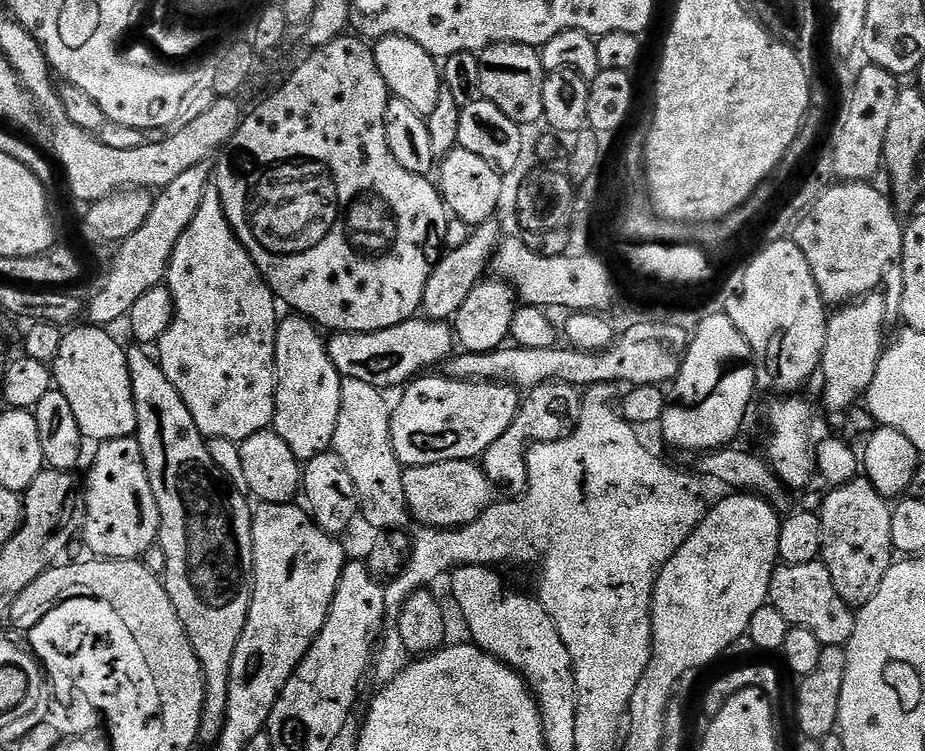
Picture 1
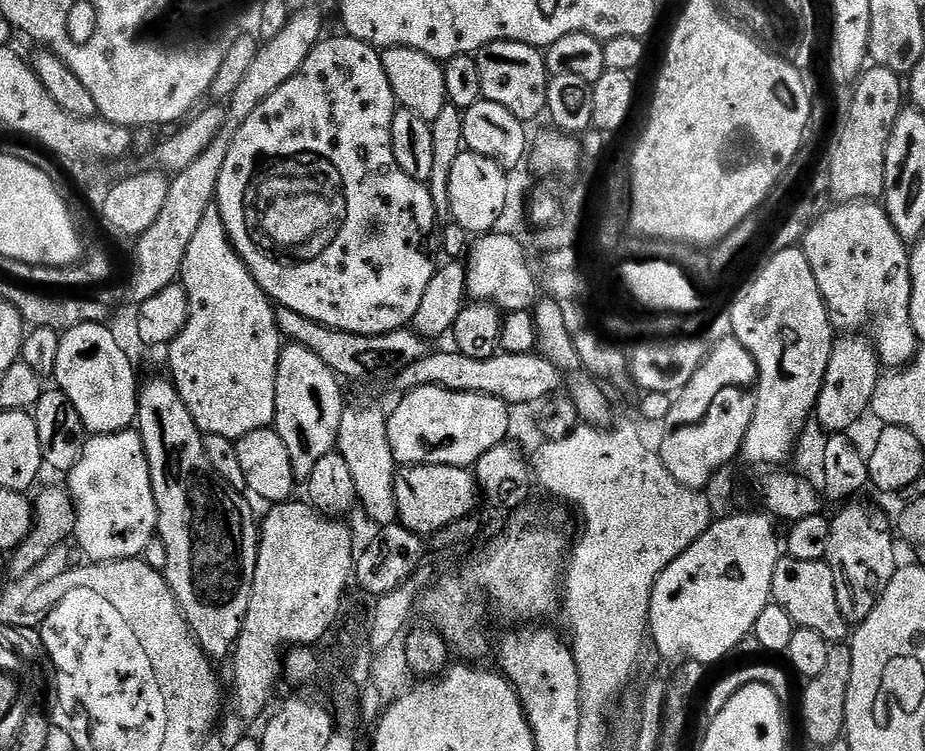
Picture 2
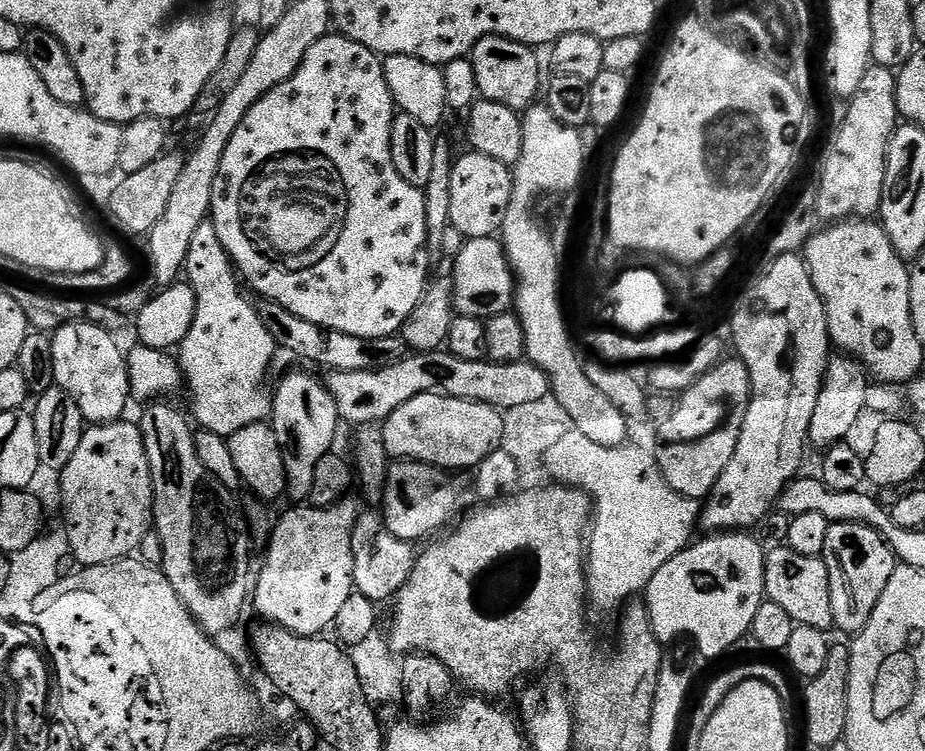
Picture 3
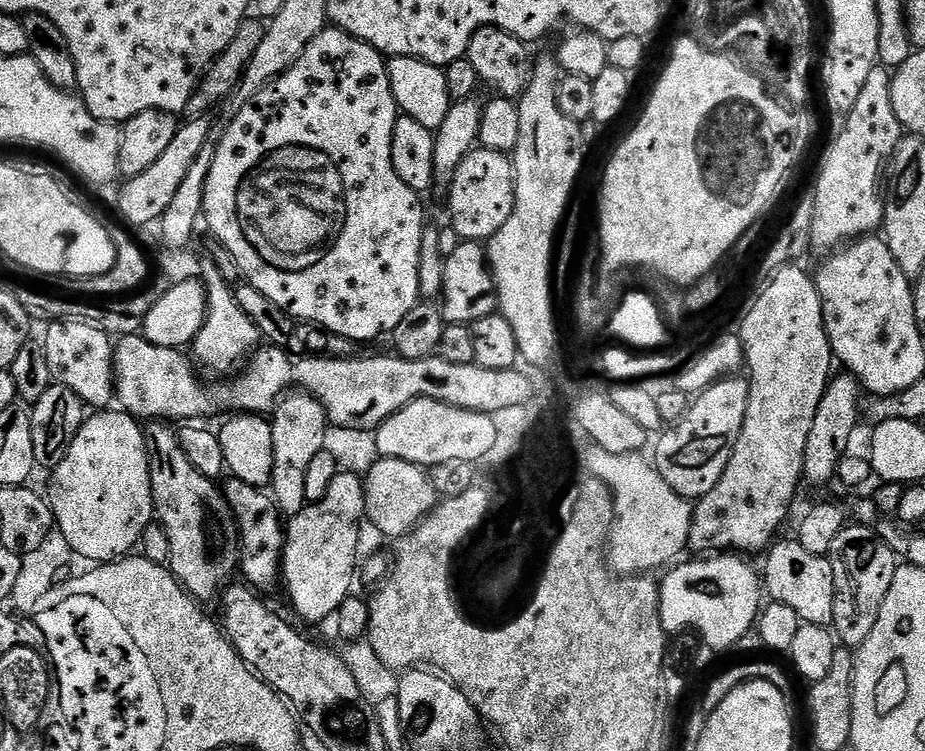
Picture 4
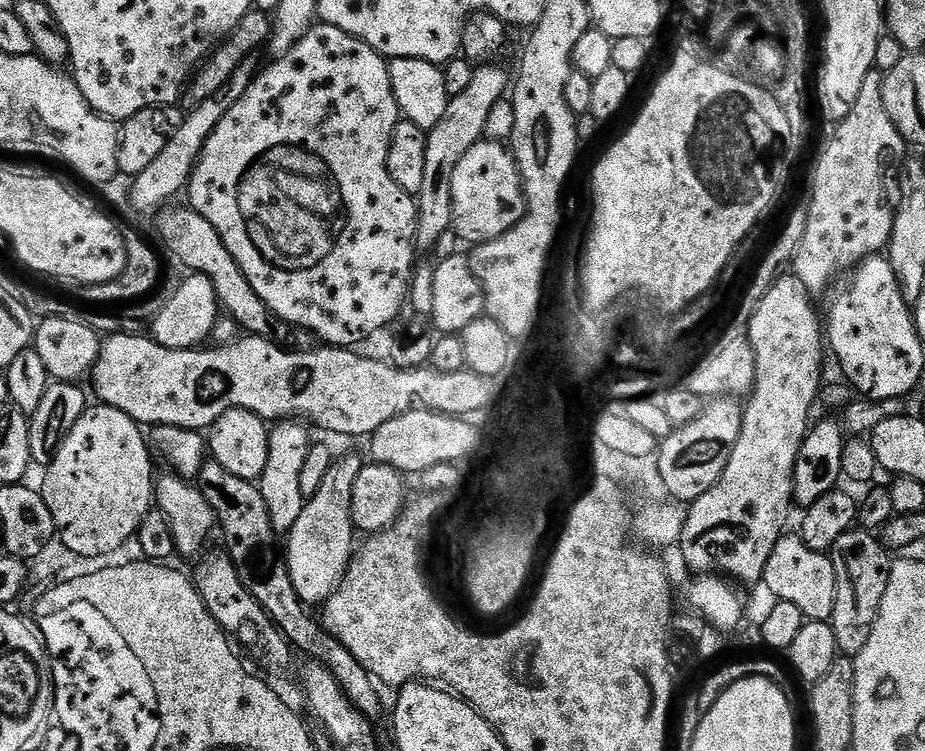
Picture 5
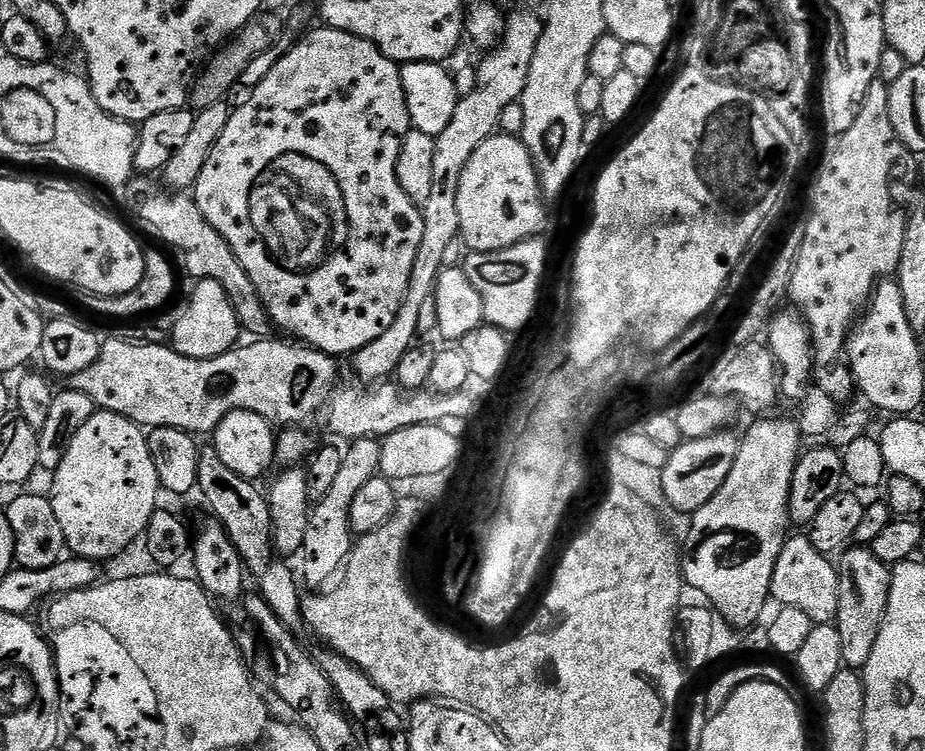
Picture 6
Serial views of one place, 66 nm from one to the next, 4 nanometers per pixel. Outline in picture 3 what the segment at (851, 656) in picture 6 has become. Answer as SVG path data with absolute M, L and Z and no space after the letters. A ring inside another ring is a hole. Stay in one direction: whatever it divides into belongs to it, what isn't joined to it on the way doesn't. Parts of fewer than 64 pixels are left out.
M829 523L822 558L830 574L830 610L834 610L835 627L849 634L861 632L898 566L891 546L869 524Z

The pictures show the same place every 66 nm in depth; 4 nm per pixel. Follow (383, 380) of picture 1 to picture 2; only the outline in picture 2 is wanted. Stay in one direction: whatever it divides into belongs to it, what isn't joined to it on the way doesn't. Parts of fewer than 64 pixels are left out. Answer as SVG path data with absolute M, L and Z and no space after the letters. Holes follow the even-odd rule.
M281 307L276 308L276 325L285 341L306 346L306 350L318 354L318 358L322 358L322 362L326 362L326 366L330 366L330 370L345 381L388 380L391 376L392 379L399 377L406 366L414 366L414 362L427 356L430 351L426 340L408 328L373 336L350 334L337 328L315 324L310 318L302 318L302 314L294 314L294 310Z

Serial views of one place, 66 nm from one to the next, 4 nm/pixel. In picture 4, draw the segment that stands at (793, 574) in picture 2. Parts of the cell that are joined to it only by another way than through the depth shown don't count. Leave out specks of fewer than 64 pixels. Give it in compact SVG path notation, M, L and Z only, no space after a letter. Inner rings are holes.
M799 539L773 543L767 549L762 568L762 584L773 601L790 606L800 621L806 624L831 625L834 618L834 570L830 570L827 556L810 554Z

